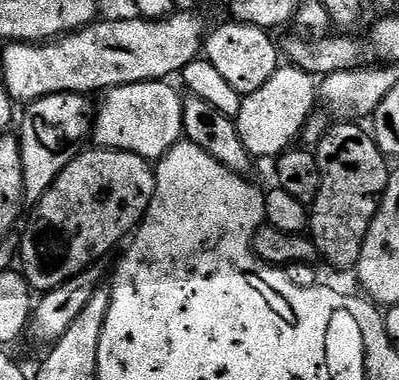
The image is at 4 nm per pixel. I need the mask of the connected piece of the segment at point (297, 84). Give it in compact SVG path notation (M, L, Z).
M281 66L275 71L273 78L269 78L269 82L261 86L261 90L253 90L253 94L242 97L242 101L243 105L239 115L234 117L234 122L241 134L241 142L245 142L245 150L249 150L255 158L277 158L302 137L307 121L312 119L314 112L311 111L314 110L315 104L317 106L317 84L310 72L302 72L294 66Z

